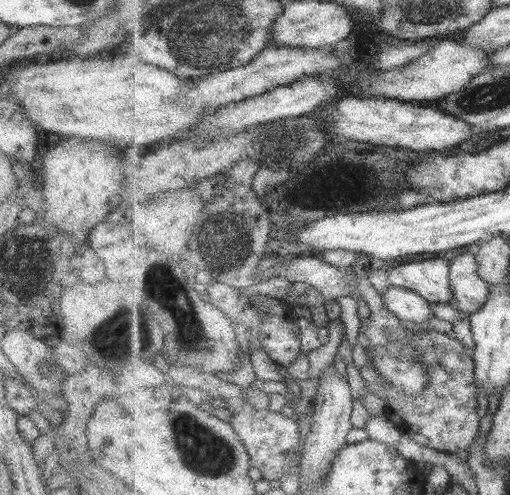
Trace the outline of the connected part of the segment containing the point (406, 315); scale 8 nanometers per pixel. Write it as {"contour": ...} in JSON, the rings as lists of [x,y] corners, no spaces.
{"contour":[[[392,286],[381,295],[385,306],[399,319],[425,323],[434,317],[429,301],[415,291]]]}

